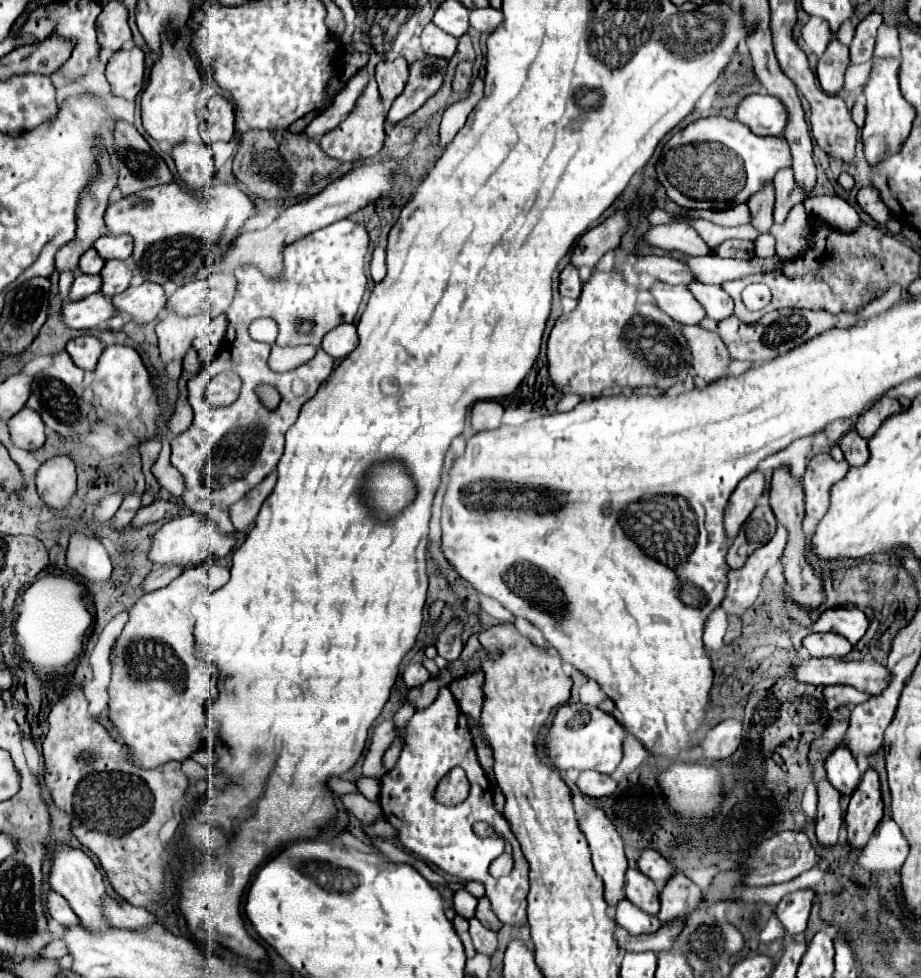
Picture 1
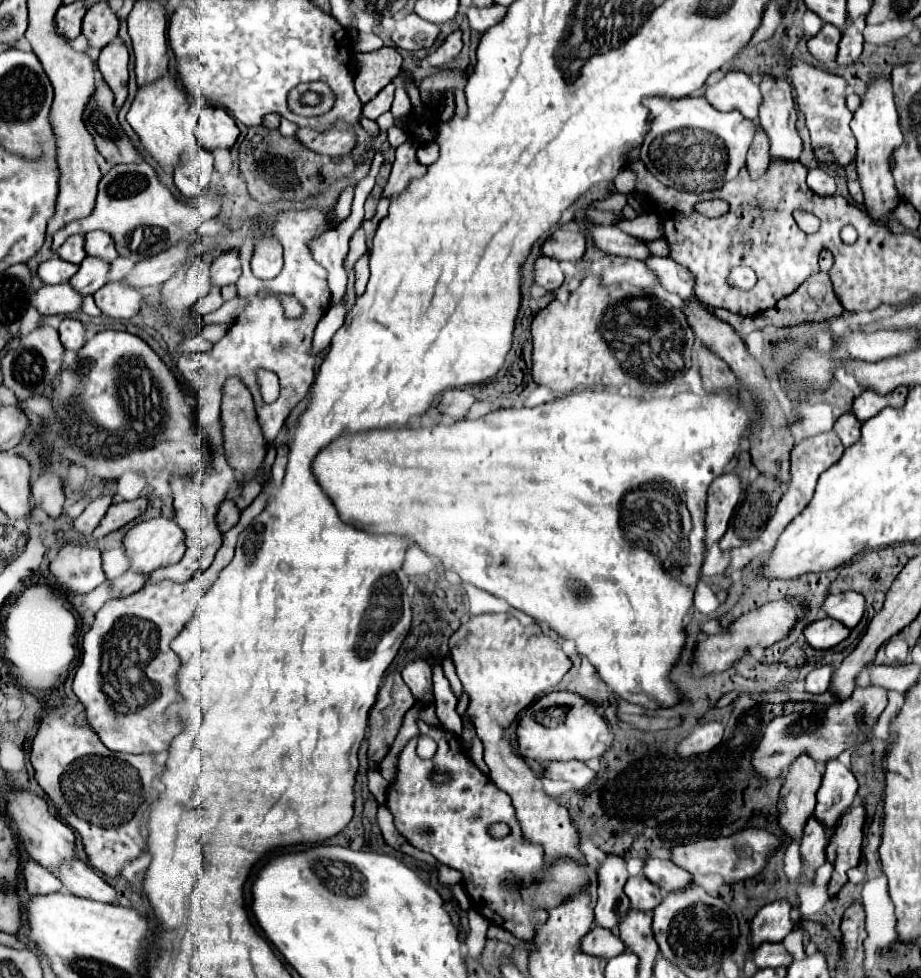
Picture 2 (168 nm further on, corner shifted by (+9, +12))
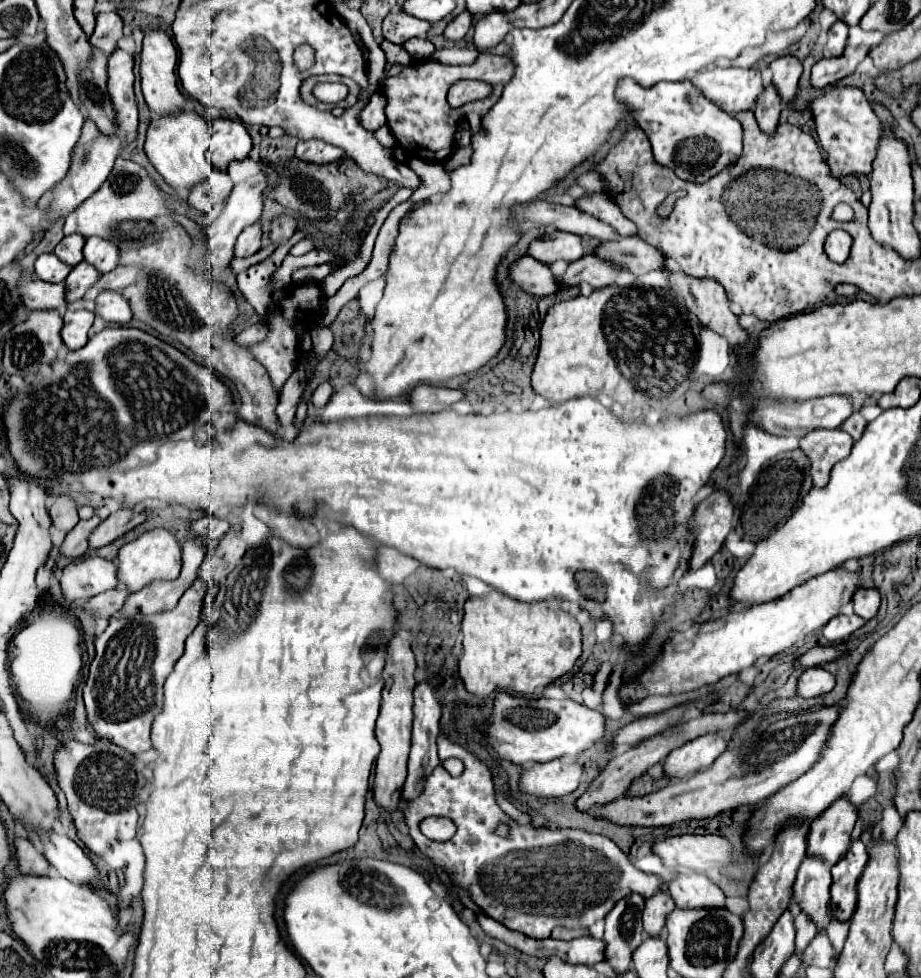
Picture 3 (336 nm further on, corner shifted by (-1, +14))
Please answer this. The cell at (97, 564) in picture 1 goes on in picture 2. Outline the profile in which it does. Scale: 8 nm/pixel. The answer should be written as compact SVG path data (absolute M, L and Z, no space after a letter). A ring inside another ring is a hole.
M67 543L51 561L51 573L63 589L89 593L105 579L101 569L101 551L81 543Z

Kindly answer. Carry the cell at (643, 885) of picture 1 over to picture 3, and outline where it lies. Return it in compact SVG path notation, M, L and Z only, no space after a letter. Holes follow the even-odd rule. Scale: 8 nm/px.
M661 891L649 901L645 901L645 911L643 911L645 933L649 937L659 937L659 933L665 927L665 919L673 909L675 909L675 901L667 891Z

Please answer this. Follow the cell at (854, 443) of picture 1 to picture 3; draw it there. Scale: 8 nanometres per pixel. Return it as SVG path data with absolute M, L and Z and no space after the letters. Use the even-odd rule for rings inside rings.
M855 411L843 425L841 425L841 429L843 431L847 431L855 441L863 435L863 431L865 431L865 427L867 427L867 421L861 417L861 413L859 411Z

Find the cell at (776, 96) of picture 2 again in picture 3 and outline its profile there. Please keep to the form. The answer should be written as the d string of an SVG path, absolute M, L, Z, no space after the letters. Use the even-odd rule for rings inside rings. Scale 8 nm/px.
M783 55L769 65L773 83L779 89L783 105L787 105L797 93L797 81L801 77L801 61L795 55Z

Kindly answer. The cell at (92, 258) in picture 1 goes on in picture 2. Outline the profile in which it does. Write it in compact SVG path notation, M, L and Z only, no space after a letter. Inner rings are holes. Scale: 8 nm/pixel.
M71 235L65 243L63 243L63 247L59 249L59 257L63 259L63 261L69 261L69 263L81 263L85 257L87 257L87 253L83 251L83 243L85 243L85 237L83 235Z

